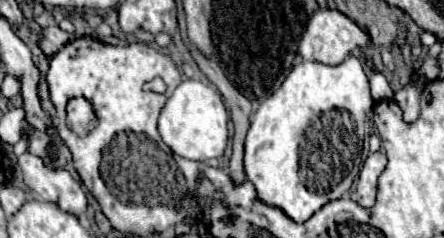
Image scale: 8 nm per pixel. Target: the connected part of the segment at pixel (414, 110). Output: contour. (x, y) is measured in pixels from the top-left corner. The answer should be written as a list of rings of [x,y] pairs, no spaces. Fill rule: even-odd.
[[[409,81],[409,85],[403,87],[401,91],[397,91],[393,99],[403,109],[403,119],[407,123],[417,119],[417,115],[419,115],[419,87],[415,81]]]

